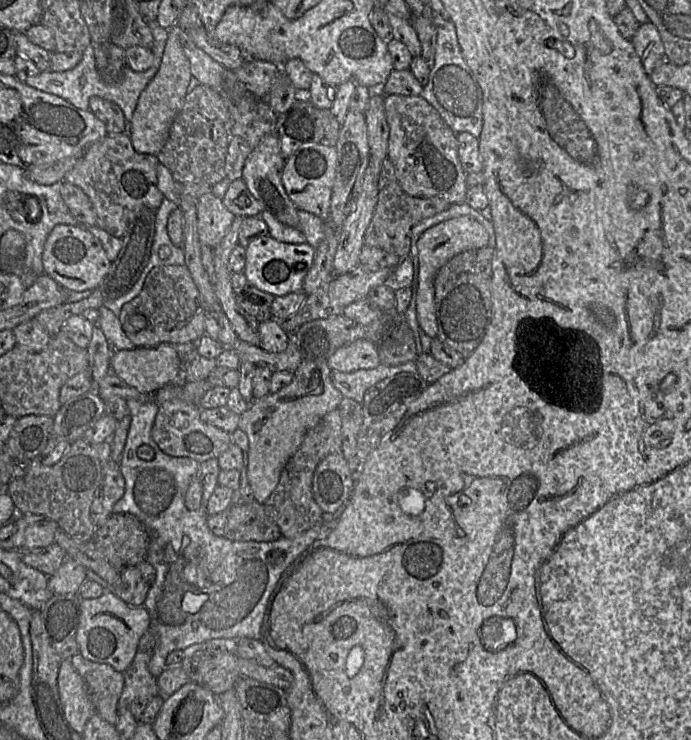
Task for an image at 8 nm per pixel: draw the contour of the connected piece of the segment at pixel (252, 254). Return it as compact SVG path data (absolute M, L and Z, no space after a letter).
M268 236L252 241L246 248L242 273L255 288L276 296L303 290L304 278L314 263L316 249L308 243L290 244Z

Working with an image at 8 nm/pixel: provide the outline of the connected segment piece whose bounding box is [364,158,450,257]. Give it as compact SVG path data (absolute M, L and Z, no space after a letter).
M386 158L382 162L378 178L378 196L374 214L364 235L364 246L380 248L399 257L407 257L413 245L411 230L422 220L432 217L450 204L440 197L420 198L407 194L401 187L395 167Z

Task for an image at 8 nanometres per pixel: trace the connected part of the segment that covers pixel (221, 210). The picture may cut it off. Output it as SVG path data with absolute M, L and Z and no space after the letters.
M212 192L197 199L197 229L202 245L214 248L224 238L235 215Z

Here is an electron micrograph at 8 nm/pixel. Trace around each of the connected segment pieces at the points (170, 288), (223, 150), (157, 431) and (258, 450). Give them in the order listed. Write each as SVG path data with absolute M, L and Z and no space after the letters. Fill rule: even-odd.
M160 265L148 273L140 293L123 305L118 318L136 348L155 348L161 343L197 342L205 335L206 314L189 269L185 265ZM136 313L147 318L148 324L143 330L131 326L130 317Z
M198 85L185 97L180 112L174 118L164 147L156 154L178 183L216 184L224 180L229 142L228 102L215 90Z
M173 382L159 388L152 394L152 399L158 406L157 415L151 430L151 436L158 448L169 456L188 457L201 463L212 458L218 458L233 443L231 433L203 422L199 416L200 408L183 399L182 382Z
M322 359L302 361L287 386L252 401L240 415L238 428L246 433L249 440L245 467L254 501L261 504L266 501L277 486L284 466L300 447L306 432L327 413L337 409L343 398L333 385L326 359Z

